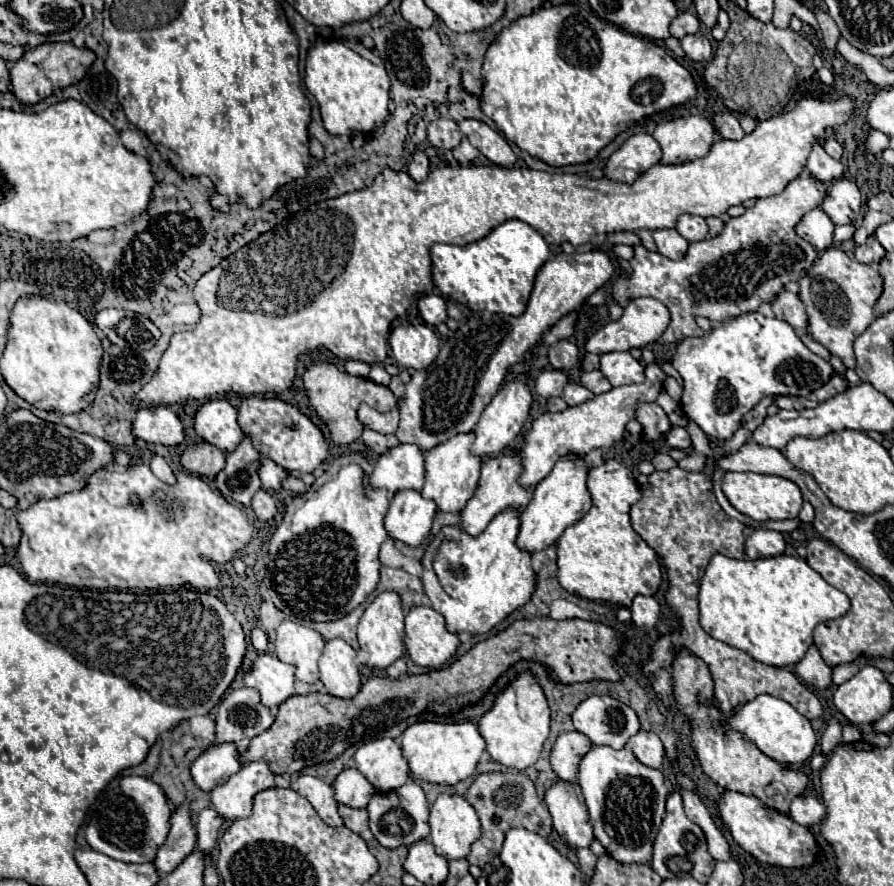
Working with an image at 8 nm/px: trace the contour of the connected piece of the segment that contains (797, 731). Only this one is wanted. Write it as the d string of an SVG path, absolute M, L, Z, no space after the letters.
M760 694L754 700L746 702L742 710L728 716L728 722L734 730L742 732L760 752L780 764L802 764L812 756L816 746L816 734L810 726L810 720L786 700L770 694Z

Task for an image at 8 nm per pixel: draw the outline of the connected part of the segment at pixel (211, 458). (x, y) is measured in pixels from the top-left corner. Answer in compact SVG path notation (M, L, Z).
M200 442L200 444L190 444L180 460L188 472L214 478L224 468L226 454L208 442Z

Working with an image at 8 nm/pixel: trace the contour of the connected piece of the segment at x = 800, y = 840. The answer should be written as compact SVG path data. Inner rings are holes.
M726 790L718 802L718 814L724 826L728 828L728 832L732 834L732 838L736 840L736 844L746 852L750 852L760 862L782 866L782 868L790 868L790 866L800 868L812 864L818 854L818 844L810 834L810 830L796 824L790 816L768 808L756 796L746 796L740 792Z

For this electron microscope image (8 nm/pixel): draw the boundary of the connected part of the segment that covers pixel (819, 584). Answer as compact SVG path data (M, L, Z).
M714 554L700 582L700 626L716 640L750 654L754 660L788 668L794 666L812 646L812 630L826 620L844 616L850 610L850 598L838 588L830 586L806 560L796 556L774 556L758 560L736 560L724 554Z

